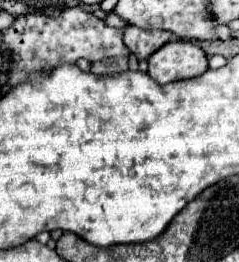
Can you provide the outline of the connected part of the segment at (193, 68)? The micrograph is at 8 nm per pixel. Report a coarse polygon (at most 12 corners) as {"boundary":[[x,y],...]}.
{"boundary":[[168,42],[148,58],[158,84],[196,78],[208,70],[200,46]]}

